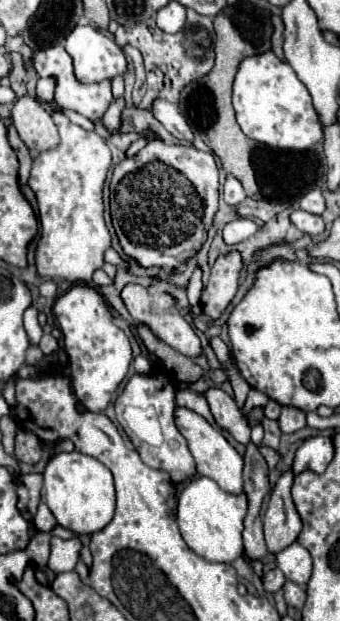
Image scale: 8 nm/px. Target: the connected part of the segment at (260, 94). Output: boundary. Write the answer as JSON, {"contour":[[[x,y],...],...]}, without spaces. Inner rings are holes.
{"contour":[[[273,51],[241,61],[233,85],[233,107],[241,131],[263,145],[307,151],[323,139],[321,123],[311,105],[307,87],[297,79],[293,67],[279,61]]]}

